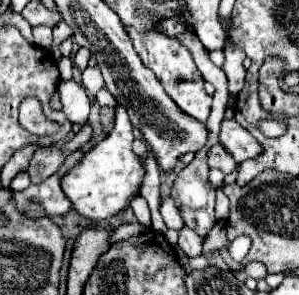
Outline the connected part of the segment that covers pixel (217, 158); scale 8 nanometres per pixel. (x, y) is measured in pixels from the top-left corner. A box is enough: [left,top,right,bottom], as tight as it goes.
[209,143,235,175]

